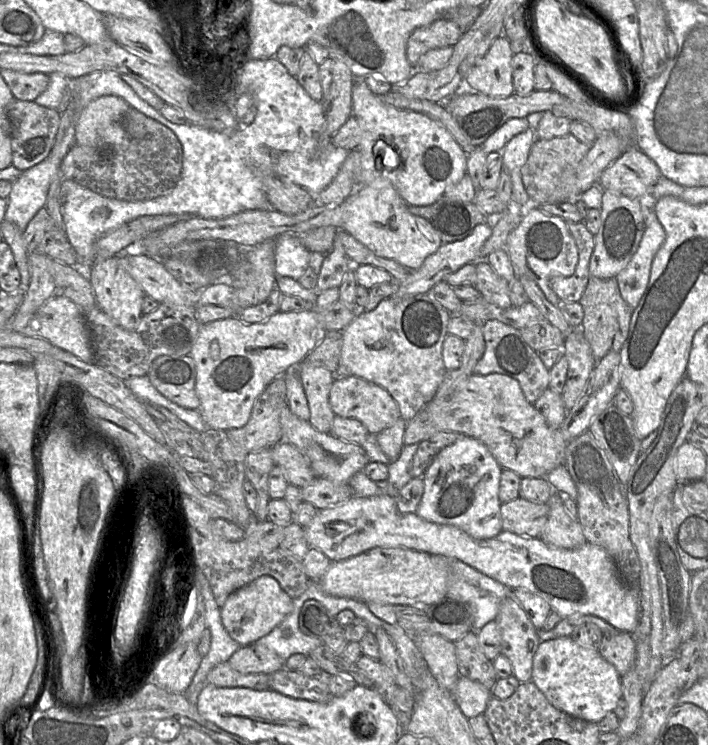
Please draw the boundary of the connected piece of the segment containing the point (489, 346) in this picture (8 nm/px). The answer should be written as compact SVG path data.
M494 318L482 324L485 340L485 351L476 364L473 373L487 375L491 373L504 374L516 379L524 393L525 398L532 405L549 388L549 369L547 369L538 356L524 340L520 330L507 325Z

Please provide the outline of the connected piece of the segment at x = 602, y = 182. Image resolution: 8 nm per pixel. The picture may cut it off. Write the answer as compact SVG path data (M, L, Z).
M636 147L625 149L601 174L598 185L630 198L639 198L661 178L657 164Z

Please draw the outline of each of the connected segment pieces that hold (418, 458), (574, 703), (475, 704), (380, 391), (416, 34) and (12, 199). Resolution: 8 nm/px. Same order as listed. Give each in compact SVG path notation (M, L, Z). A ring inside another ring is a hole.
M442 431L418 443L417 451L411 462L411 475L413 478L422 477L436 455L445 447L453 444L464 434Z
M558 637L540 642L533 656L531 681L556 709L593 723L599 722L612 712L618 701L622 699L621 676L614 666L607 662L598 650L582 647L571 637Z
M461 676L454 686L453 694L468 719L483 715L488 701L492 698L491 690L483 684Z
M353 375L334 380L329 393L329 404L336 416L359 420L371 434L382 432L400 418L399 407L387 390Z
M439 18L428 26L414 30L406 44L409 64L415 67L420 57L431 49L453 47L467 30L447 18Z
M73 124L66 130L61 143L54 144L50 155L44 161L21 172L20 176L12 182L11 192L6 198L5 220L15 224L22 232L25 230L35 214L45 207L50 184L57 175L60 175L61 163L74 144L75 128Z

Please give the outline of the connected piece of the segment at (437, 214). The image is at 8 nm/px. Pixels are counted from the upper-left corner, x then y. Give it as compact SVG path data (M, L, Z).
M442 196L428 206L408 206L415 216L426 219L437 231L442 244L461 241L479 225L489 222L474 202L457 202Z

